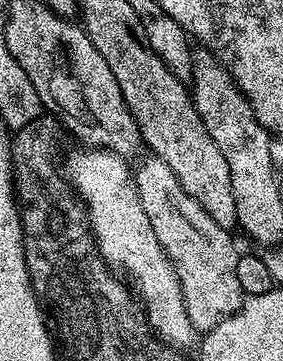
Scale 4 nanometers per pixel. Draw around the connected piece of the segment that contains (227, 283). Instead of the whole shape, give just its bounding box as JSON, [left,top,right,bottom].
[134,156,246,332]

